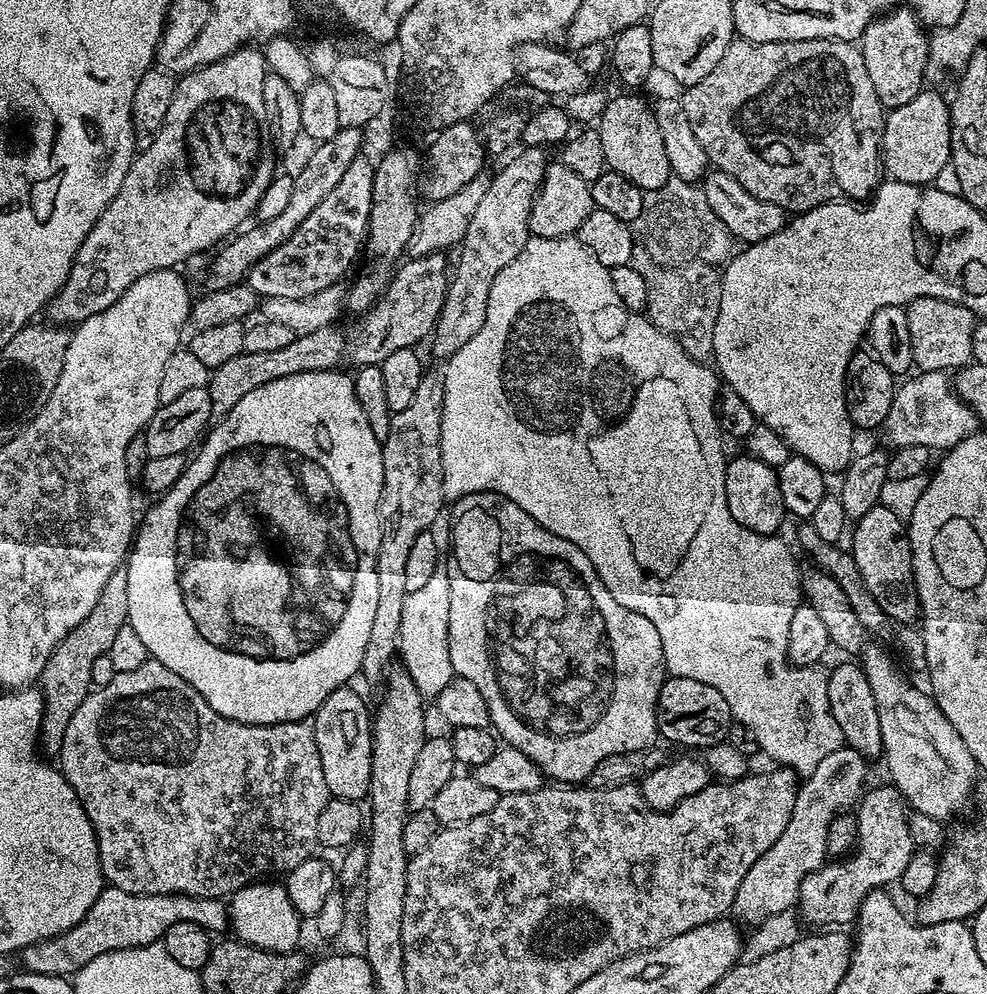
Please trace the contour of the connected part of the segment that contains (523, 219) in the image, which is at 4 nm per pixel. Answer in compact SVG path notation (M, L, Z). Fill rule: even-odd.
M525 147L500 173L489 179L486 195L474 209L474 218L466 226L466 234L458 245L460 261L454 264L448 282L448 293L440 311L440 321L436 324L436 352L441 358L453 356L457 349L482 326L486 320L490 286L502 270L526 246L530 239L528 219L532 203L541 188L546 167L544 148Z

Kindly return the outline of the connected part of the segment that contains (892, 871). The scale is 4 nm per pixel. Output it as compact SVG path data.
M885 782L881 788L872 788L869 787L867 791L861 795L858 801L858 809L860 808L860 812L858 811L858 815L856 816L856 847L854 851L843 857L839 862L826 862L818 869L817 872L812 872L808 875L805 880L802 882L802 886L800 887L800 899L798 901L798 913L800 912L800 916L805 920L808 924L817 924L817 929L824 930L829 926L836 926L832 924L848 924L851 925L853 921L859 917L860 907L862 906L862 902L869 896L871 892L875 892L877 890L887 889L889 886L887 884L894 885L901 879L903 874L903 870L905 870L907 863L910 862L910 858L914 851L914 843L911 836L911 830L908 828L909 817L904 814L904 808L906 809L906 801L903 796L901 796L898 789L893 786L891 783Z

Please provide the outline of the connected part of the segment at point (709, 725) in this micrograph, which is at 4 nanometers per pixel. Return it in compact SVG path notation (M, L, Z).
M669 675L665 679L662 690L658 694L656 703L656 731L665 736L672 744L681 744L684 750L703 750L715 744L725 743L729 739L729 732L733 726L732 711L726 706L726 698L718 694L714 686L706 686L706 682L698 682L698 678L682 678Z

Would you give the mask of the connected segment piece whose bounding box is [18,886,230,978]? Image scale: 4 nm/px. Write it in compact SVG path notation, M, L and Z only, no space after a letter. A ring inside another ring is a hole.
M105 887L98 894L94 906L73 928L56 936L27 944L18 953L25 973L33 976L71 977L86 962L118 948L141 948L146 944L163 941L166 930L177 922L194 922L209 934L217 934L230 924L230 908L223 899L215 896L187 896L170 894L130 894L126 890Z

